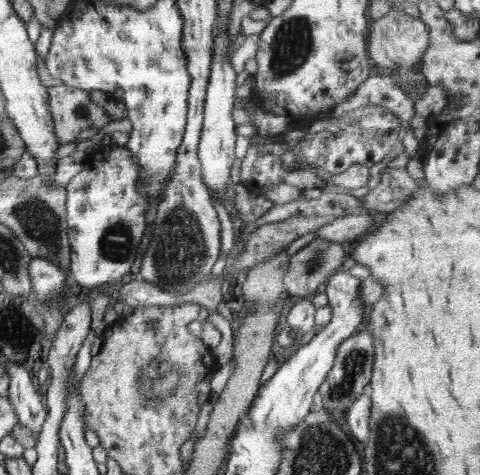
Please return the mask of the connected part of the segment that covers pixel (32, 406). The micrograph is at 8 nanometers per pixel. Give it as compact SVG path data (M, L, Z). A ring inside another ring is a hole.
M20 364L4 366L11 376L9 402L14 408L19 424L34 437L39 437L47 417L41 393L34 389L32 376Z

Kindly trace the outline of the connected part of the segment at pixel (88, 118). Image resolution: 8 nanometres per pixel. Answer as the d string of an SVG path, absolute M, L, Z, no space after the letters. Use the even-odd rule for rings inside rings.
M71 86L47 88L49 106L54 120L54 134L60 147L77 141L78 134L87 128L101 129L112 116L90 100L89 91Z

